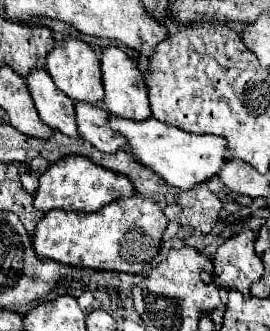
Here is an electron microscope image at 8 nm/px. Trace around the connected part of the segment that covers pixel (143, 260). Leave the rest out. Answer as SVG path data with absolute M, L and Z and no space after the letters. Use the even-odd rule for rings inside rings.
M134 195L130 199L120 199L114 201L100 211L94 213L84 213L84 211L62 211L62 209L52 209L46 213L32 235L32 247L40 259L52 259L64 265L72 267L86 267L94 271L124 271L124 273L142 273L150 267L152 259L158 255L160 249L160 237L162 231L168 225L168 219L162 213L162 205L154 203L150 199L144 199L140 195Z

